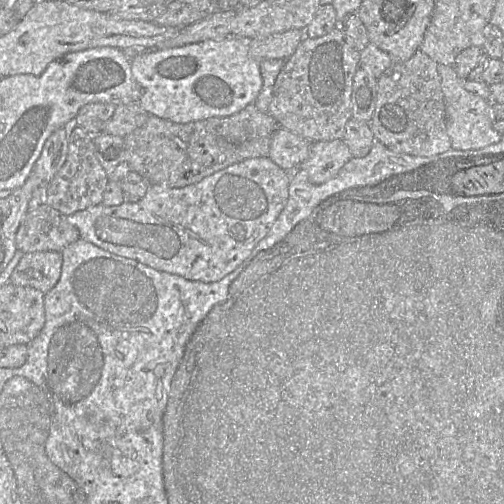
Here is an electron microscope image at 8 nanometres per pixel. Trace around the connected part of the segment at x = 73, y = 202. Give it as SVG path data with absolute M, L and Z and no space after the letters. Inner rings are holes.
M80 126L71 131L66 161L46 186L46 204L65 216L102 204L109 178L96 157L94 137Z

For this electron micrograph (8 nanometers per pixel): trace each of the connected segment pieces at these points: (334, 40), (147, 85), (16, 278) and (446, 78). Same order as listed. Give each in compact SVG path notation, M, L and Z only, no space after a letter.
M335 26L318 38L305 37L279 72L268 112L282 127L311 142L342 139L347 122L352 118L351 93L353 77L359 68L360 52L352 41Z
M229 36L222 40L206 40L177 48L148 50L137 54L131 59L131 71L142 88L139 105L150 115L174 123L227 117L241 111L254 103L263 84L260 62L250 56L247 40L249 39Z
M57 251L24 254L12 272L9 282L46 294L59 281L62 263L62 254Z
M437 64L438 74L441 79L446 111L446 131L450 138L451 148L454 150L474 150L497 143L499 133L494 130L491 103L480 96L474 95L462 85L462 81L452 66Z

